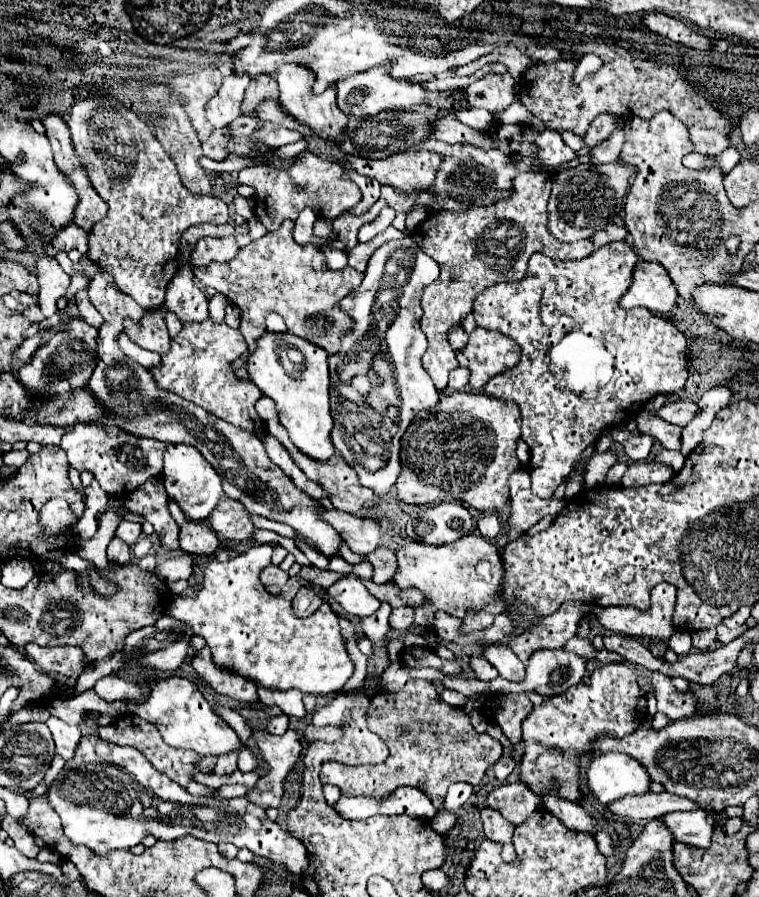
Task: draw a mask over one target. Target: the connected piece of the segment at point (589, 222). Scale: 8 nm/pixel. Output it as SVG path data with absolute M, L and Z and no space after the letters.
M620 161L608 165L580 163L578 167L566 169L552 179L552 195L548 201L548 231L564 243L574 243L588 239L592 233L604 229L612 223L624 209L626 191L630 187L630 177L634 167Z

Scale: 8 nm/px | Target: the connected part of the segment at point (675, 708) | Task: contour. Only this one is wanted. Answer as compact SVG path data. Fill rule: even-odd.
M654 671L652 673L652 687L656 691L656 699L658 699L658 711L664 713L670 721L678 721L678 719L690 719L696 715L696 699L692 693L676 693L670 677Z

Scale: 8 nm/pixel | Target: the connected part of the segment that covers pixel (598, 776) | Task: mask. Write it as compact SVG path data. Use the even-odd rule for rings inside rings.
M606 753L596 757L586 775L588 787L600 803L618 801L626 795L650 793L652 785L644 763L626 753Z

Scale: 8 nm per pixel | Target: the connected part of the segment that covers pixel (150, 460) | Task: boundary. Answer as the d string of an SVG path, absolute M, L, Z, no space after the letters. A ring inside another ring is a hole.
M78 425L78 429L70 429L62 437L60 447L66 451L74 469L94 473L96 481L110 497L124 499L146 481L162 477L162 455L168 445L162 441L136 437L118 429L116 425L106 425L106 429L98 425Z

